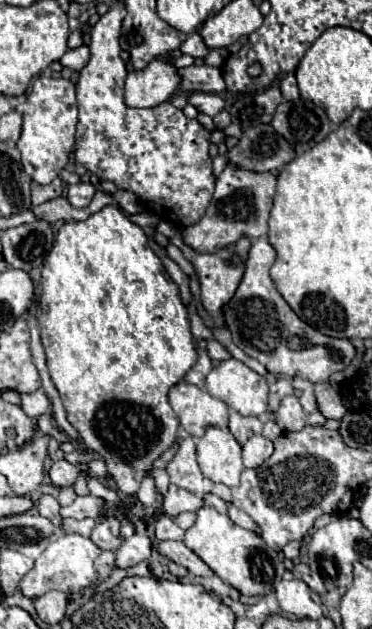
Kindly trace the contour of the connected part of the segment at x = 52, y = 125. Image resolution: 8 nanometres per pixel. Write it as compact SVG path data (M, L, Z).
M37 76L33 80L33 88L31 94L27 96L27 102L33 106L33 110L29 114L23 114L23 132L17 142L17 148L21 152L21 162L25 172L35 182L49 184L65 168L75 144L75 132L79 122L75 86L65 78Z

